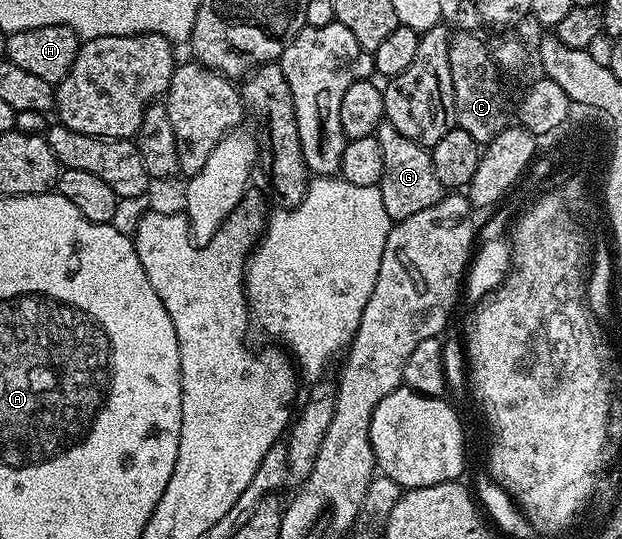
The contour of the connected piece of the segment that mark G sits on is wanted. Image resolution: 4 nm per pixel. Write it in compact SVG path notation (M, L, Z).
M389 124L379 126L378 139L381 143L381 156L385 159L383 178L378 186L381 200L385 203L385 211L392 222L409 219L409 215L417 215L417 211L425 211L425 207L433 207L433 203L445 196L441 179L433 175L433 163L430 152L424 146L413 143L413 139L405 139L397 127Z

